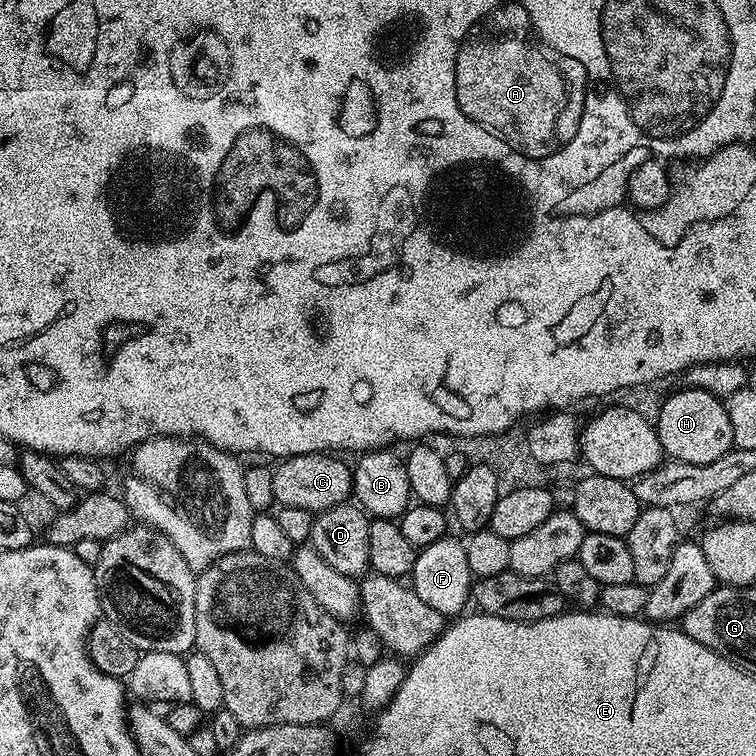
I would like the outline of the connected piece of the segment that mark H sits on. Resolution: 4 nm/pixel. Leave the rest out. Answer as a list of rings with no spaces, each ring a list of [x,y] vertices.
[[[680,388],[675,391],[665,398],[660,413],[654,416],[654,427],[664,456],[670,460],[694,462],[695,464],[705,464],[722,458],[722,454],[726,454],[734,446],[734,430],[730,430],[730,418],[725,401],[706,390],[697,388]]]

